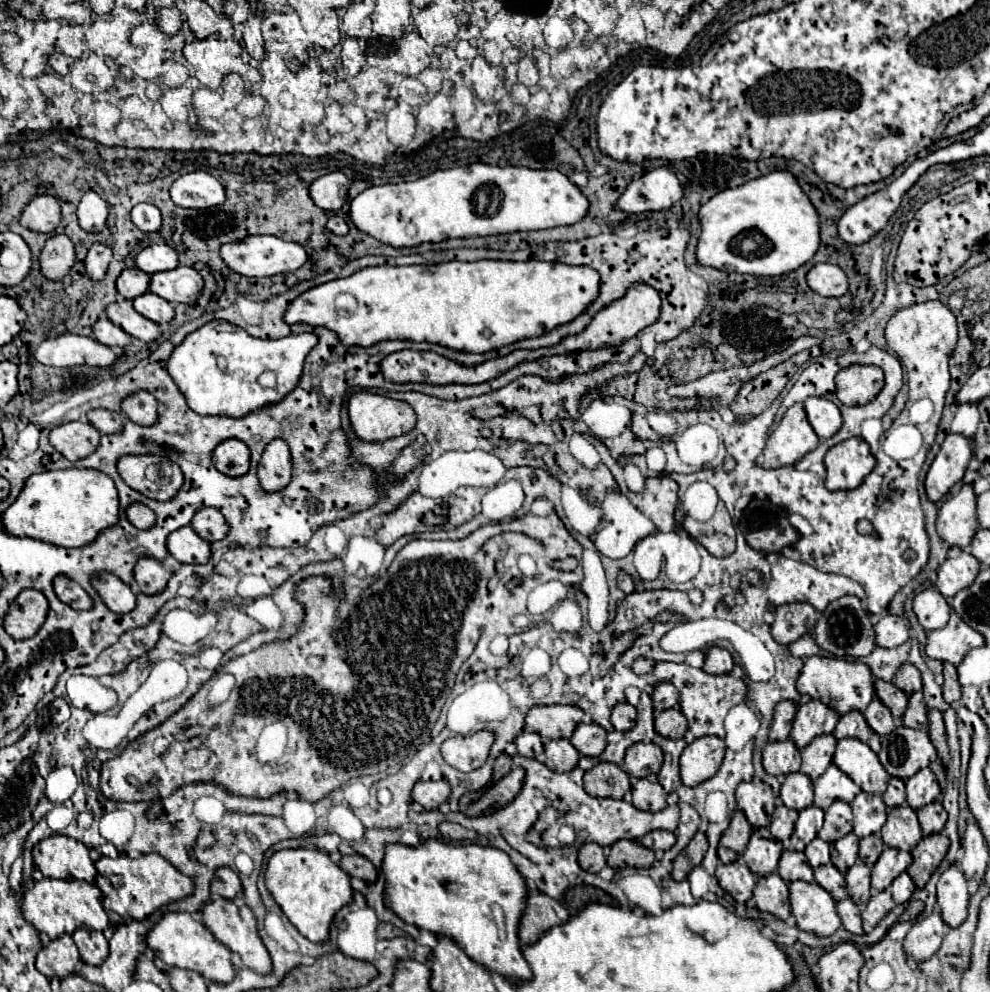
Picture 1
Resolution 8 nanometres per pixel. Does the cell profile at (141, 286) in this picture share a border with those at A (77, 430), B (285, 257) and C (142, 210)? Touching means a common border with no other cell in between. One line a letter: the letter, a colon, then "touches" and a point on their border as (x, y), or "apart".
A: apart
B: apart
C: apart

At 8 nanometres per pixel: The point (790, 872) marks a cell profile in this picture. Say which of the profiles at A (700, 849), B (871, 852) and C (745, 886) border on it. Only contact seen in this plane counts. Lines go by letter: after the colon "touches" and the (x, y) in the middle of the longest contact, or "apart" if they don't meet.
A: apart
B: apart
C: apart

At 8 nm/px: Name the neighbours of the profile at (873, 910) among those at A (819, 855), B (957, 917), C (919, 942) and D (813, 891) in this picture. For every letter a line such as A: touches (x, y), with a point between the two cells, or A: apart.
A: apart
B: apart
C: apart
D: apart

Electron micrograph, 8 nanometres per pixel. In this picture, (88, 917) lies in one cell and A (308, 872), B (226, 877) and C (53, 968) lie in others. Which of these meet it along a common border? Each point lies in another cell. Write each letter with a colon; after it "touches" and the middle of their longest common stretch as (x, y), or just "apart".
A: apart
B: apart
C: touches (61, 936)

